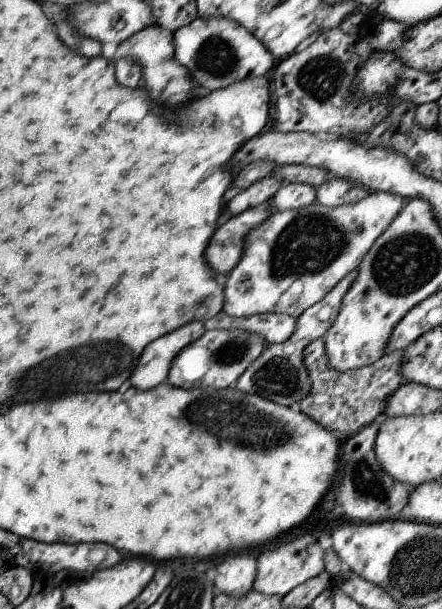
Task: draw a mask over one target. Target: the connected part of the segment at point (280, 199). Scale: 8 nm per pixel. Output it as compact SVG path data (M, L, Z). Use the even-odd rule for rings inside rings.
M283 183L274 193L269 203L274 211L294 210L316 201L316 188L309 184Z

